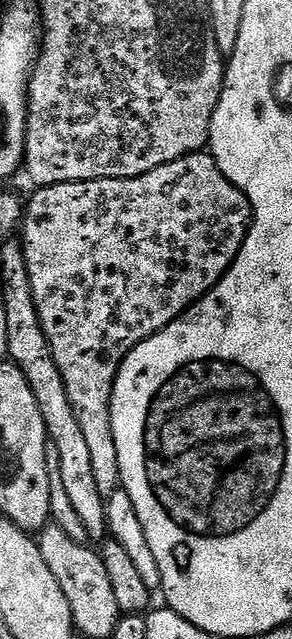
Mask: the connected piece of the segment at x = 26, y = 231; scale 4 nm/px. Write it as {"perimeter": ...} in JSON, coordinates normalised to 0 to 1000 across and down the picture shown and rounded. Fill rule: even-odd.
{"perimeter":[[[709,236],[651,239],[640,246],[606,249],[592,255],[565,255],[479,277],[240,283],[205,290],[151,290],[123,294],[116,300],[106,316],[99,313],[89,316],[72,347],[72,382],[99,424],[99,449],[113,455],[113,474],[127,484],[140,512],[154,518],[154,531],[168,537],[195,581],[223,603],[223,618],[236,621],[236,631],[264,649],[264,662],[277,665],[277,676],[291,681],[305,714],[318,723],[318,745],[332,756],[332,768],[363,781],[373,775],[387,775],[387,768],[414,762],[401,693],[387,687],[387,662],[380,660],[380,620],[408,577],[421,573],[421,563],[497,531],[510,531],[527,521],[548,521],[582,502],[606,501],[634,485],[688,469],[777,429],[846,372],[846,358],[863,347],[860,319],[822,296],[798,293],[798,286],[771,280],[733,246]]]}

